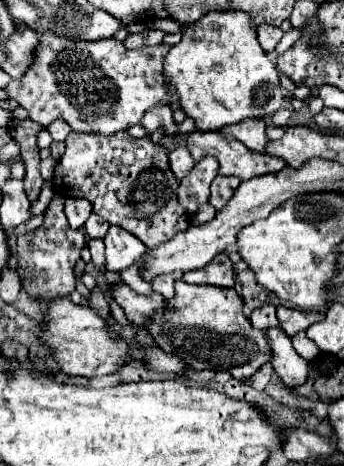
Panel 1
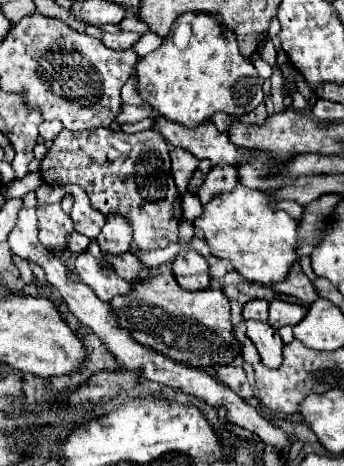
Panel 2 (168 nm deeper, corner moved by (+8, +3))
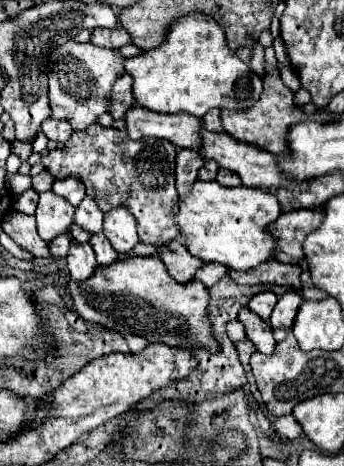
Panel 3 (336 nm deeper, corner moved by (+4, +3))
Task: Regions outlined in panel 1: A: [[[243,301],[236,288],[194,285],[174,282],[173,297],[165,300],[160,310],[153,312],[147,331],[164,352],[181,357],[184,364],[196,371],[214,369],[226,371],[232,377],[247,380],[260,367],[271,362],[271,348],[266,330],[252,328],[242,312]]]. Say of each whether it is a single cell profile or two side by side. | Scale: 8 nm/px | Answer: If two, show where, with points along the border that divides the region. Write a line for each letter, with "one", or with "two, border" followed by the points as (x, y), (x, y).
A: one

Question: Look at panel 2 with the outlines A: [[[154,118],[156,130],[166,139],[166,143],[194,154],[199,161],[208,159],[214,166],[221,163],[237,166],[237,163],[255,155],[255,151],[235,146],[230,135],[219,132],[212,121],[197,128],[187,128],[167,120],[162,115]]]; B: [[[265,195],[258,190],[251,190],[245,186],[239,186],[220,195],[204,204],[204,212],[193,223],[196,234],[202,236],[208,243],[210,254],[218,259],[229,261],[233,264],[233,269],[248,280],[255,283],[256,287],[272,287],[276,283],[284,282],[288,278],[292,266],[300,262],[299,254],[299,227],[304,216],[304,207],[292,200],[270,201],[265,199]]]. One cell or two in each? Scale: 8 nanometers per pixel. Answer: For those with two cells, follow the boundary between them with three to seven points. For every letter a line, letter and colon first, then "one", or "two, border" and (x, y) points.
A: one
B: one

